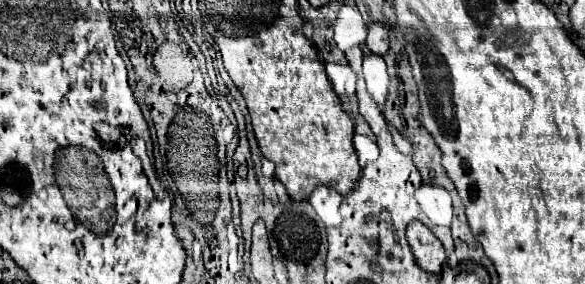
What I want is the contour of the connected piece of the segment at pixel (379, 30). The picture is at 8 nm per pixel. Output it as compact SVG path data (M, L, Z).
M369 24L367 30L369 30L367 40L365 40L367 48L373 54L379 54L379 56L387 54L387 50L389 50L389 34L387 34L387 28L383 24Z

